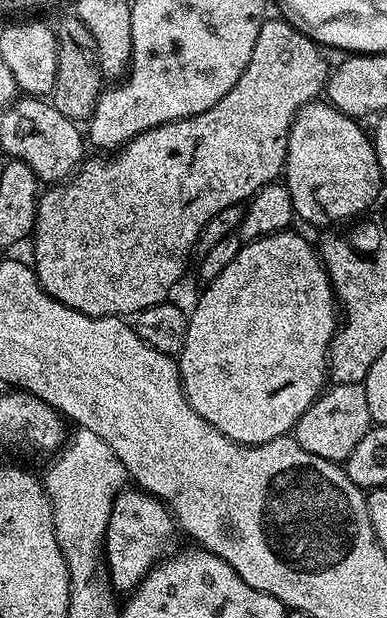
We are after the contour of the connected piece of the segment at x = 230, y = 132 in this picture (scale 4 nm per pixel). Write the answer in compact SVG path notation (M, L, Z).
M264 19L261 30L257 34L257 46L253 46L253 54L249 58L249 66L237 78L233 90L217 102L217 106L209 106L196 116L190 116L177 122L169 122L157 126L153 130L145 130L137 138L133 138L129 143L124 144L114 154L107 154L104 160L92 160L87 158L79 166L79 169L70 179L63 183L50 185L40 195L37 214L35 215L35 260L33 267L35 276L39 279L45 291L54 300L61 301L65 306L77 310L86 316L118 316L120 318L134 317L135 313L145 310L154 304L164 303L171 292L171 287L183 276L183 267L187 264L187 259L195 252L195 243L199 240L201 230L213 214L221 214L225 206L234 204L242 205L251 199L256 192L260 192L266 184L274 184L280 179L287 163L287 143L289 142L289 130L293 126L295 116L299 110L307 104L318 101L321 93L326 89L329 75L329 63L323 57L324 49L315 43L304 32L300 32L294 24L283 20Z

